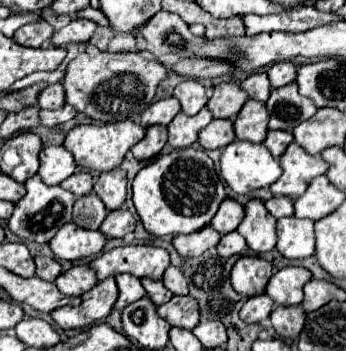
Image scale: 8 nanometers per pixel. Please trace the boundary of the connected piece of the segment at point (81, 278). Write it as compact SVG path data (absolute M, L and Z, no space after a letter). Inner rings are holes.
M73 265L69 271L61 273L57 277L57 281L55 281L55 285L59 287L59 291L63 291L65 295L73 295L73 297L83 295L95 283L97 283L97 275L87 265Z

